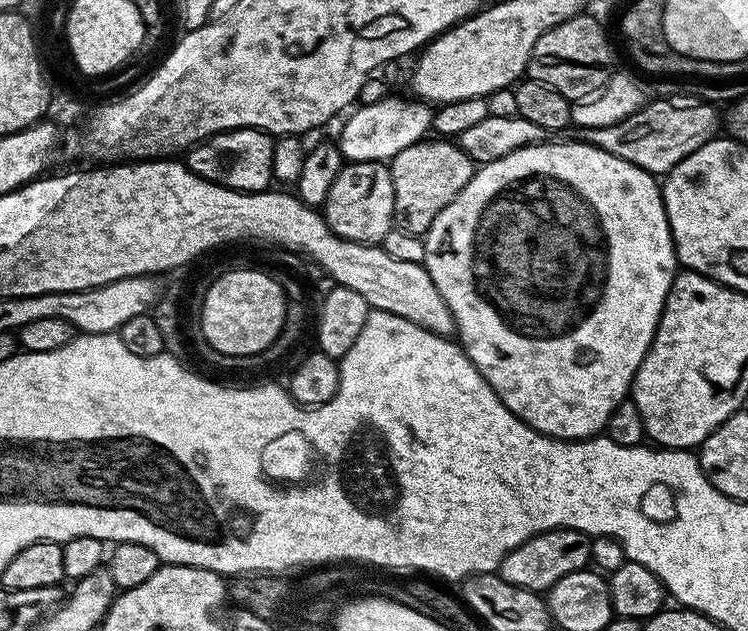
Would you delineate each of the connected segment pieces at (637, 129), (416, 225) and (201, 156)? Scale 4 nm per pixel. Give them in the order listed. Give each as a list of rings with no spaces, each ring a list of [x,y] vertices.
[[[656,100],[645,103],[643,108],[638,109],[634,114],[622,118],[622,122],[614,122],[610,126],[601,128],[581,128],[579,129],[579,139],[586,144],[593,144],[642,170],[646,170],[654,177],[660,178],[672,171],[678,162],[682,162],[694,150],[698,150],[702,145],[707,144],[709,140],[716,135],[716,128],[720,126],[720,112],[710,104],[696,104],[693,108],[683,108],[680,104],[671,104],[668,100]]]
[[[425,138],[419,144],[414,144],[402,150],[396,157],[390,161],[392,170],[392,181],[394,182],[394,206],[396,207],[396,220],[408,232],[413,232],[417,238],[423,237],[434,218],[454,202],[454,198],[470,182],[470,178],[476,173],[477,165],[468,157],[462,149],[455,143],[449,142],[444,138],[433,139]]]
[[[229,128],[187,149],[186,163],[193,174],[204,180],[236,192],[263,192],[273,183],[274,140],[259,128]]]

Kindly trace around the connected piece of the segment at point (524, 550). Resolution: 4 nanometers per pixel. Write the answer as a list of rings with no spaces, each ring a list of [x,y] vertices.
[[[561,528],[554,532],[539,532],[522,546],[510,550],[506,558],[502,558],[498,574],[510,586],[525,588],[531,592],[547,593],[548,589],[558,582],[558,578],[566,578],[566,574],[574,574],[589,563],[592,545],[589,537],[582,532],[574,532],[571,528]]]

